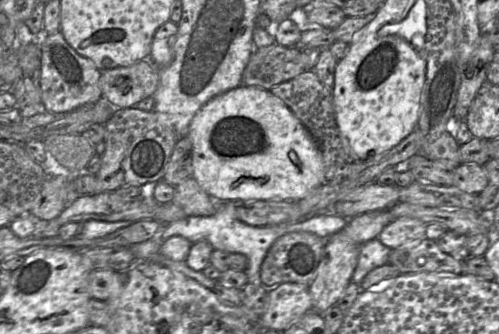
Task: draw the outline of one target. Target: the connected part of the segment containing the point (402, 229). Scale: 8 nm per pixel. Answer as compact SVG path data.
M399 218L391 221L377 237L390 249L398 248L408 242L418 242L425 237L426 224L416 218Z

